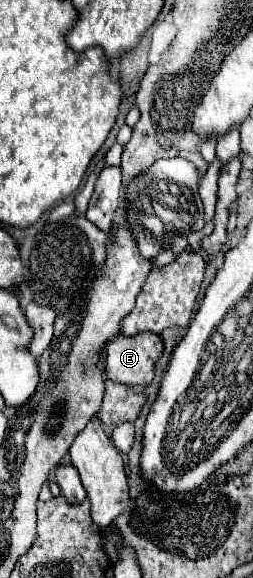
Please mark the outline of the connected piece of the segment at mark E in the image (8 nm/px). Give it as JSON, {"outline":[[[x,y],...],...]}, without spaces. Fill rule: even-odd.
{"outline":[[[154,333],[114,337],[104,345],[104,377],[122,385],[146,387],[154,379],[154,363],[162,349],[162,341]]]}

